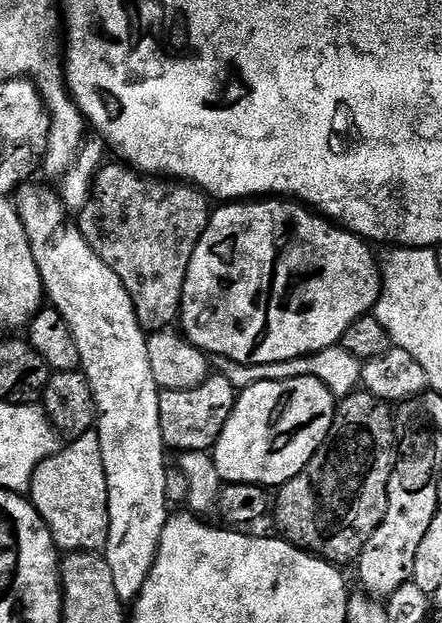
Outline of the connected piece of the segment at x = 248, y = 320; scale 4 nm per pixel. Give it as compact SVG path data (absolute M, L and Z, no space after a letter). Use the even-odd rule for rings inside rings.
M251 199L246 203L220 204L212 212L211 221L201 235L197 243L197 251L193 251L193 259L189 263L183 288L182 336L212 358L236 361L238 365L281 363L336 348L342 342L345 331L349 331L349 327L353 327L357 319L368 316L378 303L381 284L380 262L377 259L375 261L375 253L371 249L374 248L362 237L349 232L348 229L339 228L334 221L328 221L327 218L319 216L318 213L294 199Z

